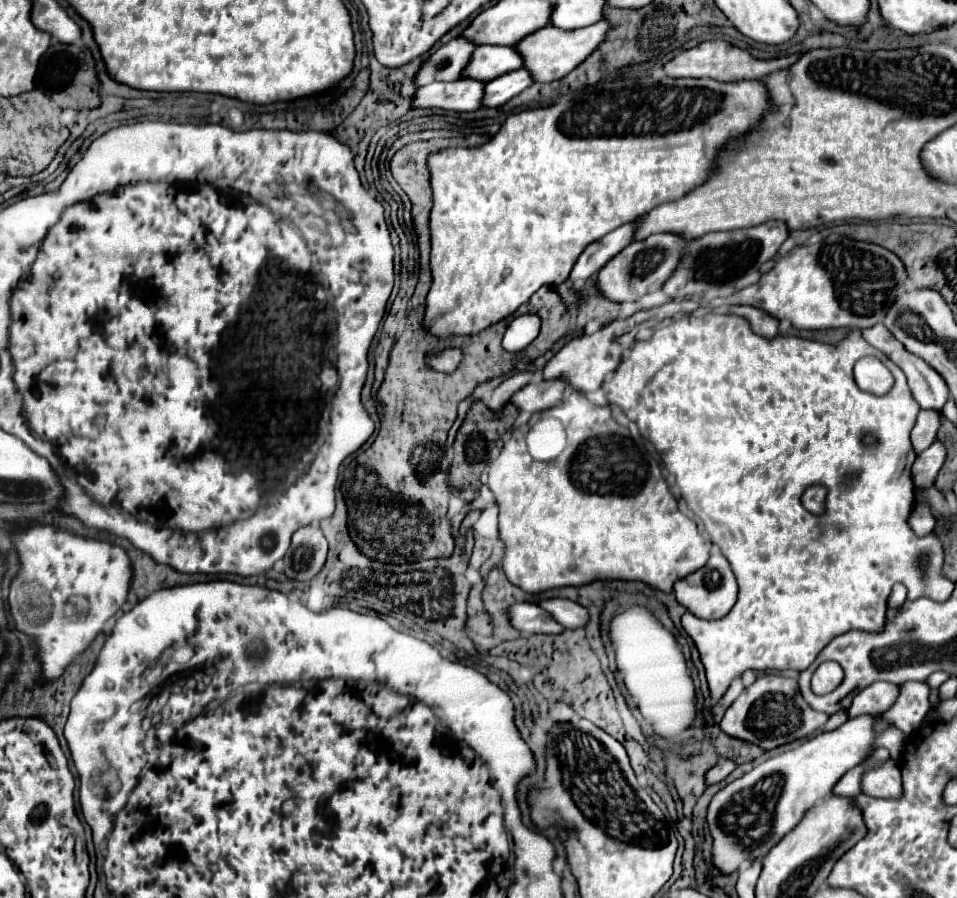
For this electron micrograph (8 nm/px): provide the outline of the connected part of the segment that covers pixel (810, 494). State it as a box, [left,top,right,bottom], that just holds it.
[801,485,827,515]

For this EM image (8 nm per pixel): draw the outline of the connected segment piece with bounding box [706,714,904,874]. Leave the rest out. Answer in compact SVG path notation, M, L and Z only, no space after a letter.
M864 714L848 720L832 732L820 732L818 736L802 742L798 748L764 760L748 774L732 780L716 792L706 810L706 822L714 840L712 864L722 870L722 874L732 874L746 866L748 860L764 860L772 846L792 832L810 808L830 796L842 774L860 764L870 746L884 746L894 762L898 762L904 746L904 732L888 728L882 734L874 734L872 720L874 716Z

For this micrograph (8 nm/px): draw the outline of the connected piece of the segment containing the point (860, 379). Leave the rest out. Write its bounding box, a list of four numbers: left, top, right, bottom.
[854,356,894,396]

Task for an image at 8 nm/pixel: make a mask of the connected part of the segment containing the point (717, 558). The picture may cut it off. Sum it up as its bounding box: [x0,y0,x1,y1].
[674,552,738,620]

